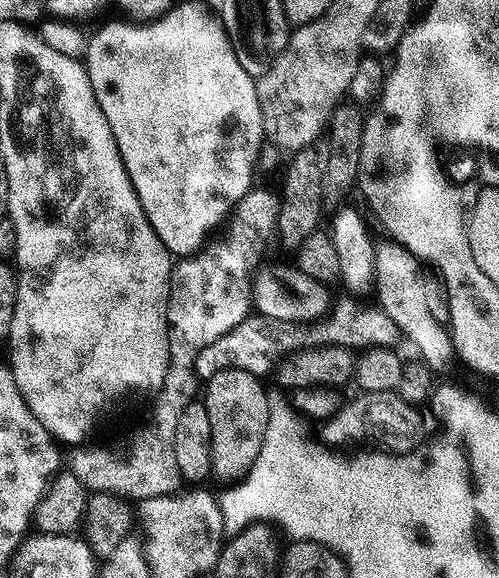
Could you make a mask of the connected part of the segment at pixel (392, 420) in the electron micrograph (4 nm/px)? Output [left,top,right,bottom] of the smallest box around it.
[321,392,429,455]

